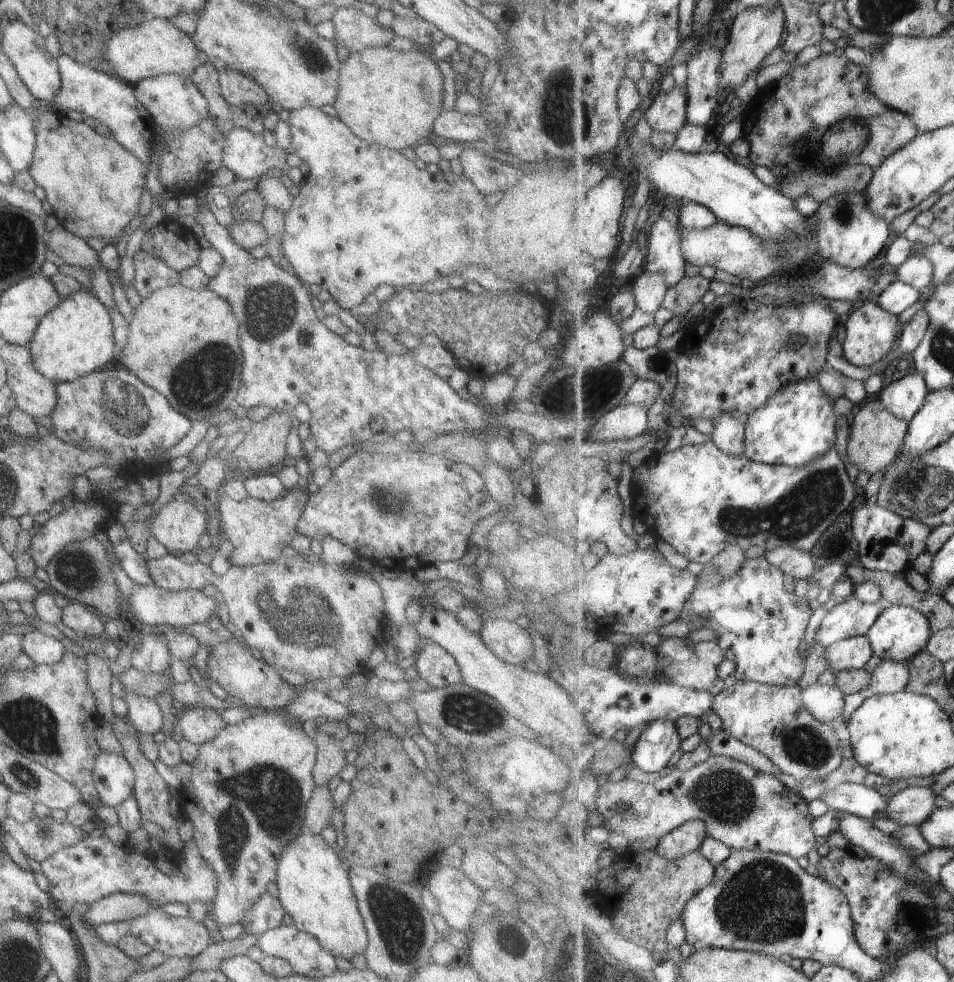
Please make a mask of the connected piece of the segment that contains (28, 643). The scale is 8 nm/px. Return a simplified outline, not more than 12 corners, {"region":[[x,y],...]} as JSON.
{"region":[[25,629],[20,642],[35,665],[57,662],[65,648],[51,634]]}

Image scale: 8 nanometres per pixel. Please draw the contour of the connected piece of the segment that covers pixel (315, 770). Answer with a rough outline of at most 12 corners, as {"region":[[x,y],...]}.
{"region":[[317,732],[312,779],[322,787],[346,765],[337,739]]}

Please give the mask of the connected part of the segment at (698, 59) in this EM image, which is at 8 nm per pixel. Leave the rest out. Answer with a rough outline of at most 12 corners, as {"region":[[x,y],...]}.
{"region":[[722,50],[686,61],[687,122],[706,126],[717,105]]}

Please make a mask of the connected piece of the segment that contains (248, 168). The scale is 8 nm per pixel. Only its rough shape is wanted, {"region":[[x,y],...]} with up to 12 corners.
{"region":[[233,127],[220,165],[243,184],[269,169],[287,169],[289,150],[268,147],[249,129]]}

